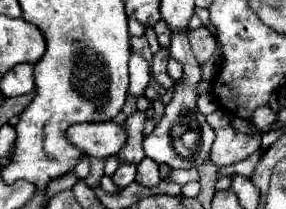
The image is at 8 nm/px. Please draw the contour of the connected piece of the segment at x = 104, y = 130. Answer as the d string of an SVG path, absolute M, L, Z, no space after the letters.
M114 122L74 124L68 128L68 140L74 142L86 156L108 158L116 156L126 144L126 130Z

